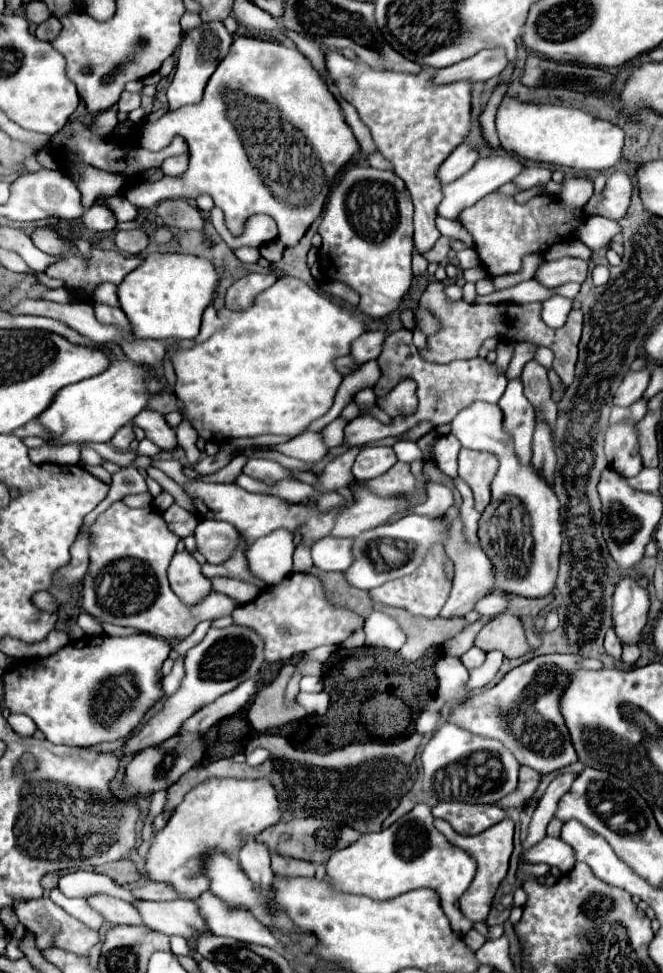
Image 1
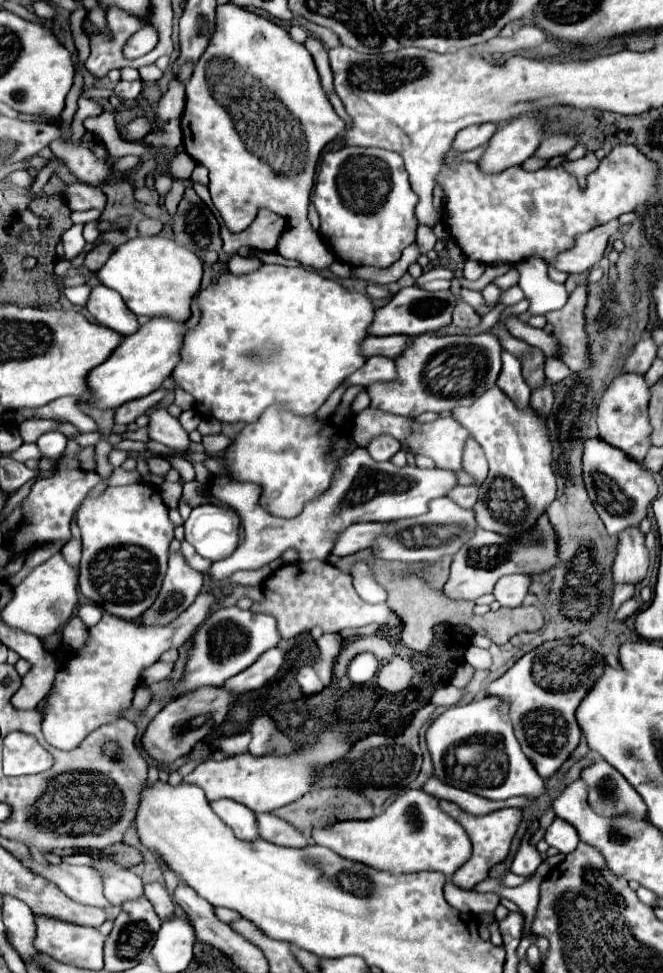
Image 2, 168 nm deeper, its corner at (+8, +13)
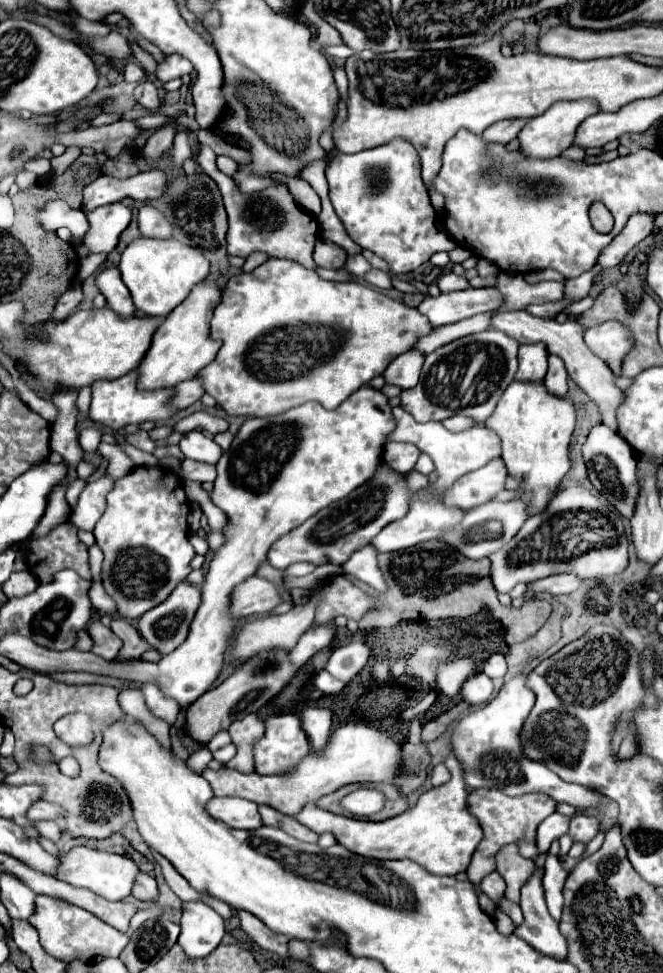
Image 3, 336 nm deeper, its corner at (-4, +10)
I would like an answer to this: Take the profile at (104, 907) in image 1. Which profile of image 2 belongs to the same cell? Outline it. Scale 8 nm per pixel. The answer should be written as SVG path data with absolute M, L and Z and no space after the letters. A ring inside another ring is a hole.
M20 858L22 866L28 866L34 874L44 876L54 882L64 894L80 904L108 908L110 902L102 894L102 878L90 866L70 866L70 864L44 864L34 858Z

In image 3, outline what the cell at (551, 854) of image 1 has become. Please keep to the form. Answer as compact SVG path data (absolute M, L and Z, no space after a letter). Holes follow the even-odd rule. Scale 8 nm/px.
M574 815L572 821L570 821L568 835L572 837L574 843L588 843L600 831L598 825L600 825L600 821L596 817L590 817L590 815Z

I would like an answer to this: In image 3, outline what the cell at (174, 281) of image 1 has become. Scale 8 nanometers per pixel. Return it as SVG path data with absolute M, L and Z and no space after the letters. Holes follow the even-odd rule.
M140 237L124 249L118 269L124 285L132 295L134 307L152 317L166 317L178 303L188 297L194 285L208 277L210 263L200 257L196 249L188 249L188 245L180 245L176 239L160 241Z

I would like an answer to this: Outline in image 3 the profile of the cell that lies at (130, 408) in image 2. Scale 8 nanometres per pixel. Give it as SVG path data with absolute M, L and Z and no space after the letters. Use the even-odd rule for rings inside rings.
M190 379L190 381L182 381L180 385L174 387L174 393L170 397L170 403L176 409L186 409L188 405L196 403L200 397L204 395L204 389L200 385L200 379Z

